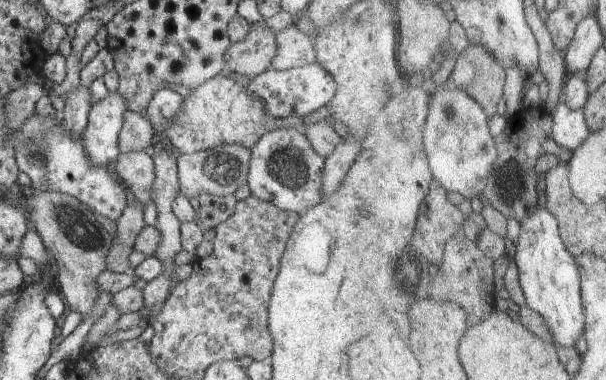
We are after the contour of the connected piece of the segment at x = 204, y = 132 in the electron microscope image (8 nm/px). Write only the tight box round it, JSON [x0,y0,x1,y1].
[166,73,304,153]

